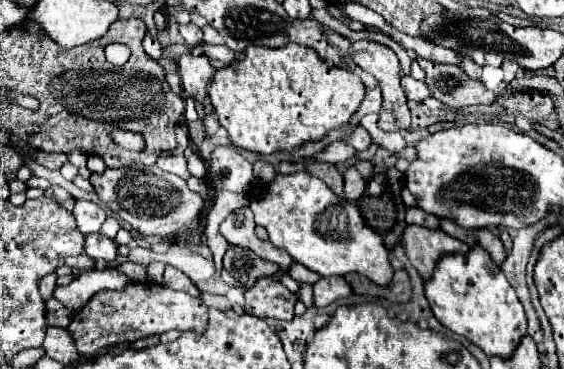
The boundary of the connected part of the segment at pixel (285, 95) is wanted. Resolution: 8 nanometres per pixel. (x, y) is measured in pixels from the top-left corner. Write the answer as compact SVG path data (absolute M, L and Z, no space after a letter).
M251 46L241 60L215 72L209 98L233 146L255 154L275 154L317 142L329 130L345 126L361 106L365 86L359 76L321 60L311 48Z

